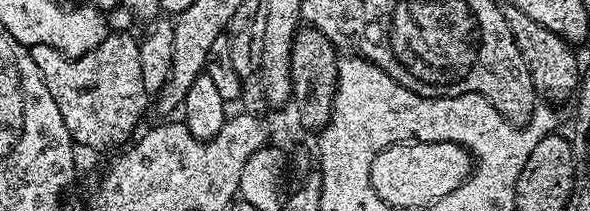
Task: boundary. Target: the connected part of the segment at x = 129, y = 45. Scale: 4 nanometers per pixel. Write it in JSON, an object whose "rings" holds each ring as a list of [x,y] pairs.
{"rings":[[[108,34],[93,50],[77,58],[67,58],[56,48],[46,42],[33,46],[32,59],[38,64],[38,72],[42,72],[46,88],[50,88],[50,96],[54,96],[54,104],[58,104],[58,112],[62,112],[62,120],[66,120],[73,143],[92,150],[123,147],[137,133],[136,125],[150,101],[148,89],[142,84],[137,35]]]}

